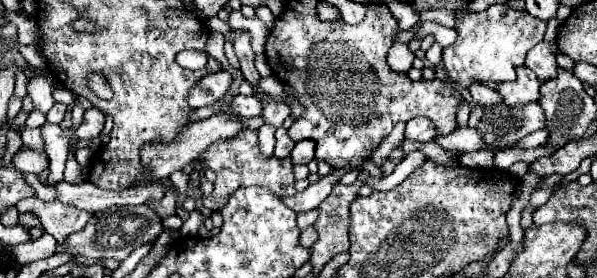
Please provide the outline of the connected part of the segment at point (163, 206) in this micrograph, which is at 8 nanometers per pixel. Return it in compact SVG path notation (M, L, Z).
M163 179L163 185L167 185L167 193L163 199L159 201L149 201L147 207L151 207L159 217L169 217L175 213L175 201L177 201L177 193L175 193L175 185L169 179Z

